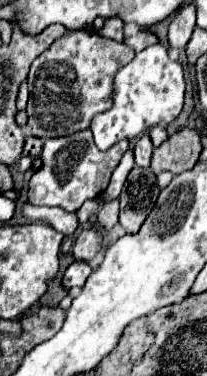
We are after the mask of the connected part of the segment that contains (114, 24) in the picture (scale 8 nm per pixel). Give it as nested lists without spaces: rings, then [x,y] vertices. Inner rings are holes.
[[[106,18],[104,20],[104,26],[100,30],[96,30],[94,26],[88,26],[84,28],[86,32],[94,32],[94,34],[100,34],[104,38],[112,38],[116,42],[124,42],[124,22],[120,18]]]

